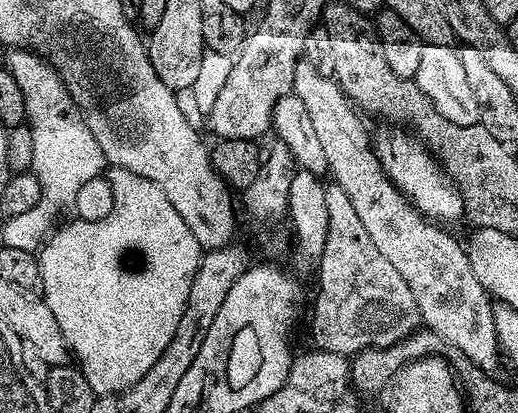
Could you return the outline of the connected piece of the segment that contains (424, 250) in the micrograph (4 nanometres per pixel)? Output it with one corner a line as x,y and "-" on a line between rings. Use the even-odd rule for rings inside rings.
300,59
299,63
295,65
295,73
293,74
293,86
291,92
302,101
306,107
306,112
309,113
313,128
317,130
318,141
321,142
322,149
325,150
325,162
327,163
327,172
330,179
334,183
341,186
341,190
345,190
345,195
349,198
349,202
353,205
353,211
356,212
357,218
361,218
361,226
365,226
369,238
373,238
373,246
377,246
377,250
381,250
388,262
393,265
393,270
397,270
397,274
401,274
401,278
405,278
405,286
409,286
409,290
413,290
413,298
419,307
419,319
430,331
433,331
446,342
448,348
456,348
461,350
461,354
465,354
465,358
469,358
469,362
473,362
481,370
489,373
496,371
499,360
501,364
501,353
499,350
499,343
497,342
497,332
495,330
495,311
493,309
492,301
489,299
489,293
483,289
481,282
477,278
477,274
473,274
473,266
467,257
467,249
462,243
458,244
453,237
450,236
450,231
444,230
440,225
430,221
427,217
421,215
418,210
411,205
411,201
400,192
399,187
393,183
383,171
379,156
374,150
372,137
367,137
367,132
363,129
363,124
359,121
357,110
355,106
348,100
346,94
340,90
339,83
333,78
324,78
321,74
317,74
317,70
313,70
313,66
309,66
307,59

